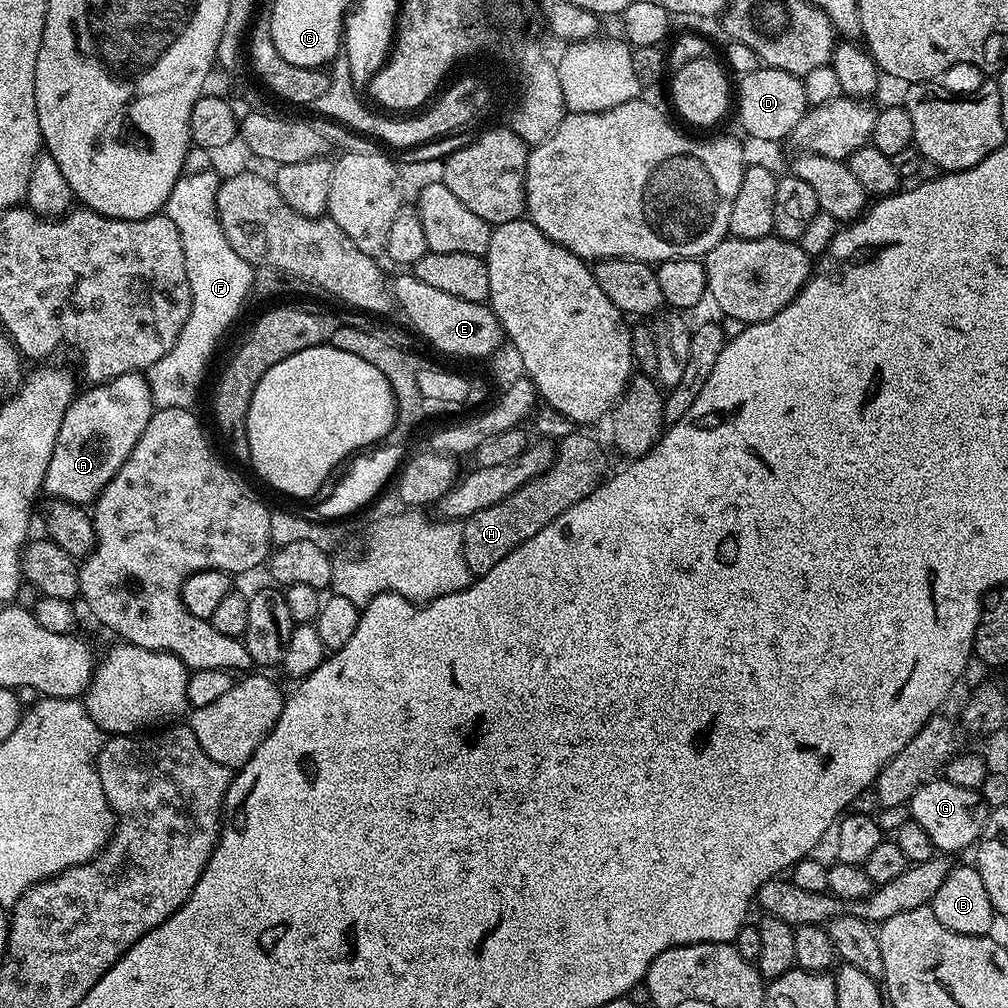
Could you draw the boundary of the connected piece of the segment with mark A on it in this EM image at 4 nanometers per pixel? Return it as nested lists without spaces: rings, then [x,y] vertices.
[[[139,372],[85,389],[73,398],[62,418],[62,430],[58,430],[43,486],[49,497],[81,506],[95,502],[110,478],[122,470],[122,462],[130,458],[130,450],[142,438],[142,430],[146,430],[154,411],[148,377]]]

